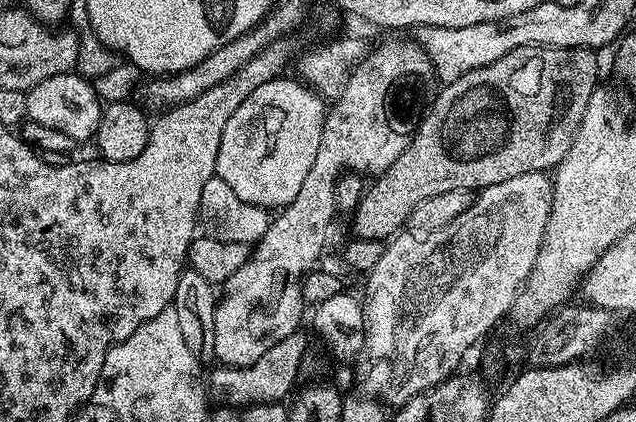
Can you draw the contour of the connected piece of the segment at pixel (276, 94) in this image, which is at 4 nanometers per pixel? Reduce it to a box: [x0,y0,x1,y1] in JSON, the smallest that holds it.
[216,75,325,211]

